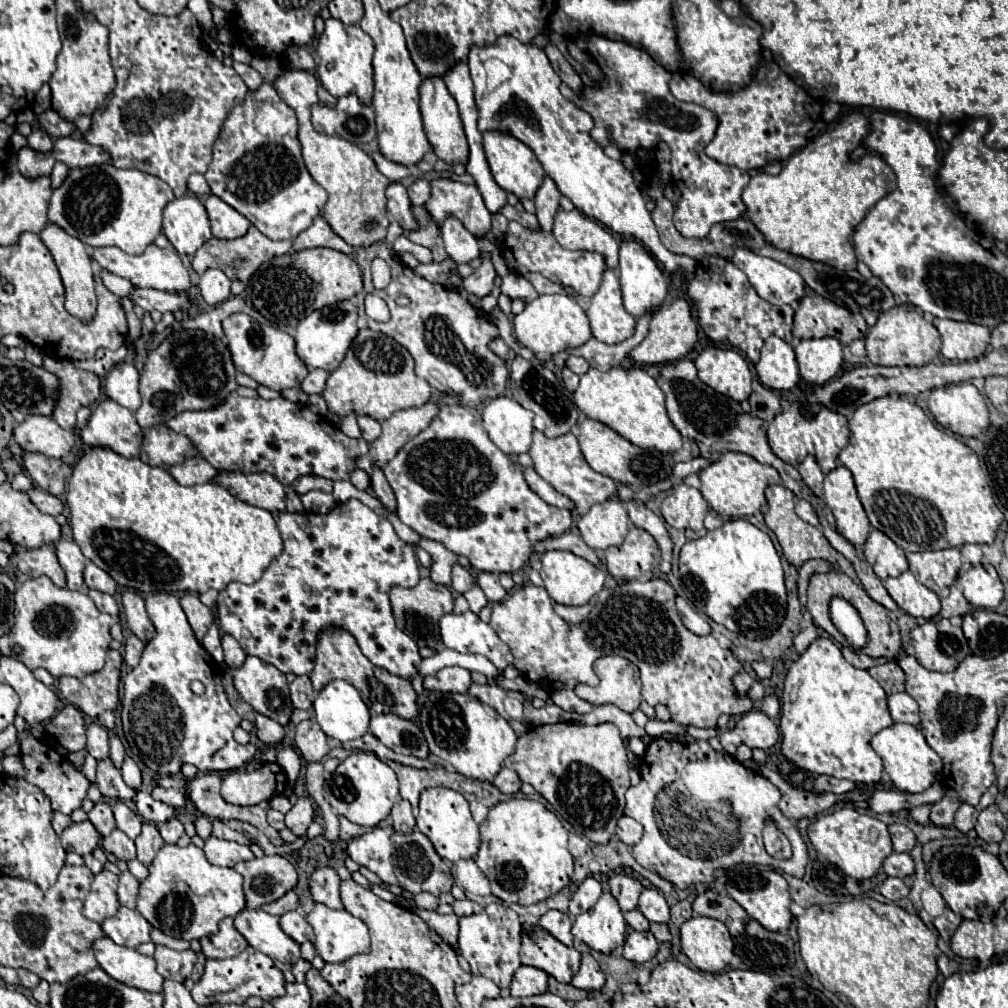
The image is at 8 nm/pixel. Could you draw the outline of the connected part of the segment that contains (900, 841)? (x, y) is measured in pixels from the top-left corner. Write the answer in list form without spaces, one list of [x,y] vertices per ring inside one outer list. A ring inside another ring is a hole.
[[[891,824],[889,834],[891,834],[891,840],[893,840],[893,850],[895,852],[911,852],[913,846],[917,844],[915,834],[903,824]]]

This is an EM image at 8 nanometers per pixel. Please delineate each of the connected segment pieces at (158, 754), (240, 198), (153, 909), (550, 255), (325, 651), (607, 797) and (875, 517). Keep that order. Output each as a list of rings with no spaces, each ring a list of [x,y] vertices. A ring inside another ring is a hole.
[[[151,594],[145,604],[157,634],[147,642],[139,666],[123,678],[121,720],[127,742],[137,746],[133,752],[139,752],[147,768],[167,776],[179,774],[187,762],[195,764],[199,772],[223,772],[245,766],[253,760],[256,750],[254,745],[243,746],[233,740],[233,730],[241,718],[223,692],[219,664],[195,638],[173,594]]]
[[[263,82],[257,92],[249,92],[245,100],[229,112],[229,118],[225,120],[223,130],[215,142],[213,160],[209,164],[209,170],[205,172],[205,178],[215,196],[219,196],[223,202],[249,218],[253,226],[271,240],[295,238],[297,234],[307,230],[327,202],[325,188],[321,188],[311,178],[303,164],[301,146],[297,140],[297,116],[279,98],[277,90],[269,82]]]
[[[165,844],[149,864],[149,876],[139,884],[137,910],[143,918],[167,936],[193,940],[217,934],[219,922],[225,916],[237,916],[245,910],[243,880],[233,868],[209,864],[203,850],[195,844],[185,848]]]
[[[509,222],[509,228],[503,240],[503,258],[507,262],[507,268],[515,274],[525,274],[525,272],[543,274],[545,278],[551,278],[551,282],[555,284],[575,288],[581,296],[593,296],[601,284],[603,272],[607,270],[605,258],[601,254],[583,252],[583,250],[577,250],[577,252],[565,250],[557,244],[551,232],[531,230],[521,226],[519,222]]]
[[[327,626],[325,630],[319,632],[317,652],[315,652],[315,668],[309,674],[309,678],[311,678],[315,690],[321,690],[329,680],[335,680],[335,678],[347,680],[349,684],[353,684],[361,692],[365,704],[369,704],[369,708],[375,710],[377,714],[393,712],[393,714],[407,718],[407,720],[417,716],[417,694],[415,694],[411,682],[397,680],[397,676],[389,676],[389,672],[373,666],[359,650],[353,634],[347,632],[345,628]]]
[[[545,724],[529,728],[503,764],[531,784],[577,832],[597,844],[609,842],[617,820],[623,816],[625,790],[629,788],[627,750],[615,724]]]
[[[883,396],[883,398],[877,398],[877,400],[869,402],[869,404],[863,404],[861,408],[857,408],[853,418],[849,420],[849,428],[851,428],[849,446],[839,454],[839,460],[853,474],[855,486],[859,488],[861,504],[867,510],[871,526],[885,532],[899,548],[903,548],[905,552],[923,552],[923,550],[943,550],[943,548],[963,546],[963,544],[991,544],[995,540],[995,534],[997,534],[997,530],[999,530],[999,526],[1003,522],[1003,514],[995,506],[992,489],[987,484],[987,470],[981,466],[977,454],[967,444],[963,444],[961,437],[947,430],[946,432],[945,430],[939,430],[933,419],[925,414],[917,404],[913,404],[913,402],[909,402],[909,400],[901,398],[901,396]]]

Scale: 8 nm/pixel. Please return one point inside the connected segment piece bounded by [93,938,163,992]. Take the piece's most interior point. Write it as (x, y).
(124, 964)

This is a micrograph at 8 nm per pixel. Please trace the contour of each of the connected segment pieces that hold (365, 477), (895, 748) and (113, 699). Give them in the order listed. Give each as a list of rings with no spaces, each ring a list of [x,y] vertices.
[[[353,470],[353,476],[351,476],[351,484],[357,488],[357,490],[369,490],[371,488],[371,480],[369,480],[369,474],[363,472],[363,470]]]
[[[893,724],[877,732],[871,740],[873,750],[881,756],[885,772],[901,792],[923,792],[941,776],[943,762],[937,752],[927,744],[923,732],[911,724]]]
[[[117,650],[107,652],[105,668],[101,672],[89,674],[81,680],[63,676],[59,678],[59,690],[79,710],[87,716],[99,716],[105,710],[115,710],[119,704],[119,674],[123,658]]]

